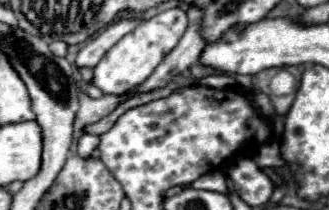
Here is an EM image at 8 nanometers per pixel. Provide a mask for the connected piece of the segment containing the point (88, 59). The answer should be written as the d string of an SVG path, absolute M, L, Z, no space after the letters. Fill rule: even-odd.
M121 20L121 22L115 22L111 24L109 28L105 28L103 32L99 32L91 42L87 42L77 58L75 58L75 64L77 68L93 68L103 56L105 52L119 40L123 38L127 32L131 32L135 26L139 24L139 20Z

